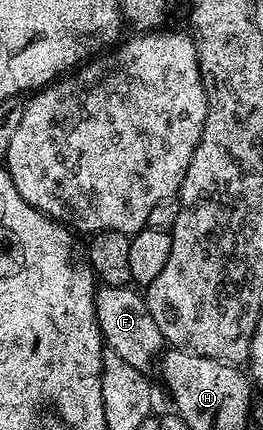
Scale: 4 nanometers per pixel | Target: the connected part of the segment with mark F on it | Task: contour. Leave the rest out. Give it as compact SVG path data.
M101 286L96 293L96 324L100 326L100 336L104 338L107 350L112 351L122 361L134 365L134 369L145 373L157 366L158 360L165 350L162 329L158 329L154 317L150 317L145 296L140 295L131 286Z

